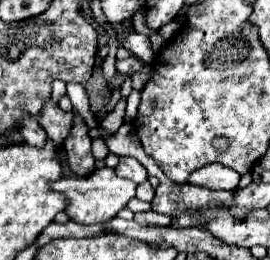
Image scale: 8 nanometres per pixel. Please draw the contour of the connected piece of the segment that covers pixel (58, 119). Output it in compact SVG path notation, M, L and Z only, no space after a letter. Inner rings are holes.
M52 100L44 102L40 124L42 124L42 128L46 130L48 138L52 140L52 144L56 148L60 148L62 140L66 140L66 136L70 134L70 124L72 122L74 122L72 112L62 112Z

